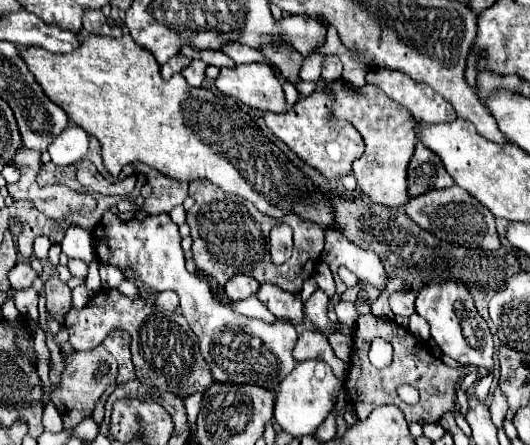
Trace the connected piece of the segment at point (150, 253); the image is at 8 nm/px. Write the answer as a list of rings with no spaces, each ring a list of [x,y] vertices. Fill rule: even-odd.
[[[108,210],[92,230],[92,236],[100,264],[112,264],[120,270],[130,268],[138,282],[146,286],[170,286],[170,290],[180,296],[180,310],[200,340],[200,352],[208,360],[214,380],[278,390],[280,382],[296,368],[292,350],[298,334],[294,324],[286,320],[268,324],[256,318],[246,318],[232,312],[230,306],[212,300],[208,282],[186,270],[180,232],[168,214],[154,214],[142,222],[124,222]]]

